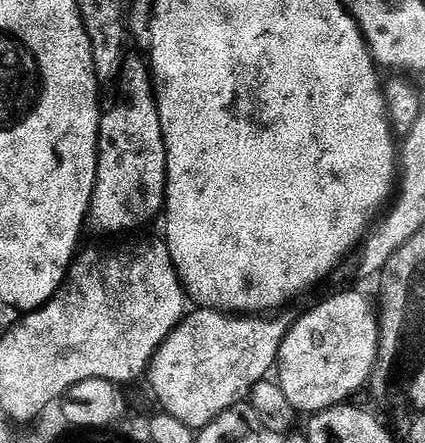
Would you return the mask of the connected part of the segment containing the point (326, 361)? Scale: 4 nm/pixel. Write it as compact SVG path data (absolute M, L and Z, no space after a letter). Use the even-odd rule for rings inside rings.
M344 290L341 294L332 294L324 298L313 310L308 310L299 319L293 321L286 340L280 349L278 359L278 381L286 400L304 416L317 414L319 410L328 410L349 401L351 394L369 385L372 369L378 356L380 343L380 324L377 311L356 290Z

